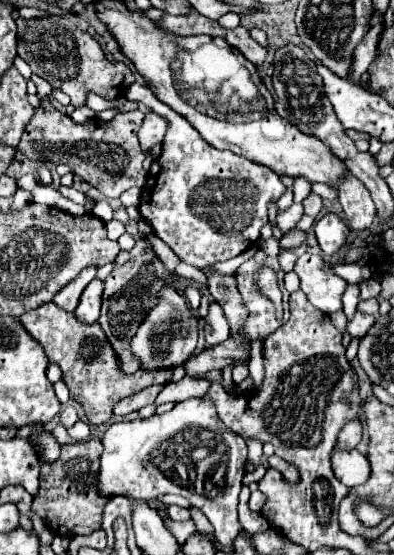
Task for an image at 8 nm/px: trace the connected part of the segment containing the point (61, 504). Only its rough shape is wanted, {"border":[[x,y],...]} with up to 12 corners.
{"border":[[98,439],[42,463],[32,509],[60,537],[100,529]]}

